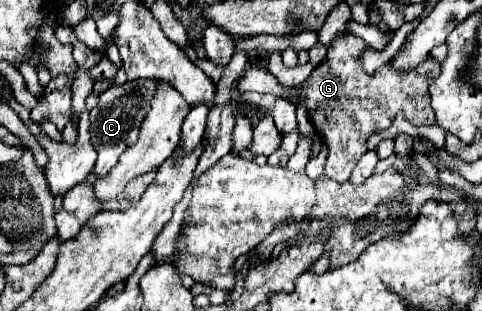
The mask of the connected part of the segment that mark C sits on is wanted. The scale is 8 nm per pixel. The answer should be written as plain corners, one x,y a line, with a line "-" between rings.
134,79
126,85
112,85
106,91
98,93
98,105
90,111
90,141
98,153
96,175
102,177
110,171
126,147
130,147
140,133
140,125
150,111
154,91
158,89
158,79

